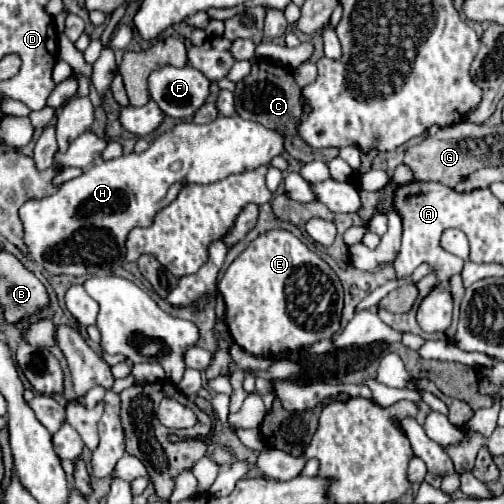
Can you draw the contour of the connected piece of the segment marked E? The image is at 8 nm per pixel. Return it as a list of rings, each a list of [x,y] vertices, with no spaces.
[[[274,229],[254,239],[224,271],[218,291],[226,303],[224,321],[234,343],[256,357],[274,357],[282,351],[300,351],[316,341],[332,339],[340,329],[344,293],[338,275],[300,239],[284,229]]]

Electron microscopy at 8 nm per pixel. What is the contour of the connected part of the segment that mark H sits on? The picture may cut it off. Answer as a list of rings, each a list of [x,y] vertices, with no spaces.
[[[238,115],[218,117],[208,125],[178,123],[172,131],[162,133],[144,153],[130,153],[108,161],[98,161],[80,177],[66,181],[56,193],[44,199],[30,199],[20,207],[24,225],[24,245],[30,259],[50,275],[104,275],[116,271],[126,255],[126,235],[132,227],[148,227],[154,215],[170,205],[186,183],[214,183],[232,173],[242,173],[266,165],[276,155],[284,153],[284,133],[266,129],[256,121],[246,121]]]

